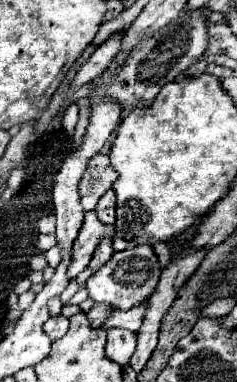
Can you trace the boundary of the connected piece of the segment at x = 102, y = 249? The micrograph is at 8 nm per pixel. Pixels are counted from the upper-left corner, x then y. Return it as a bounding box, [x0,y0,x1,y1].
[90,238,114,270]

